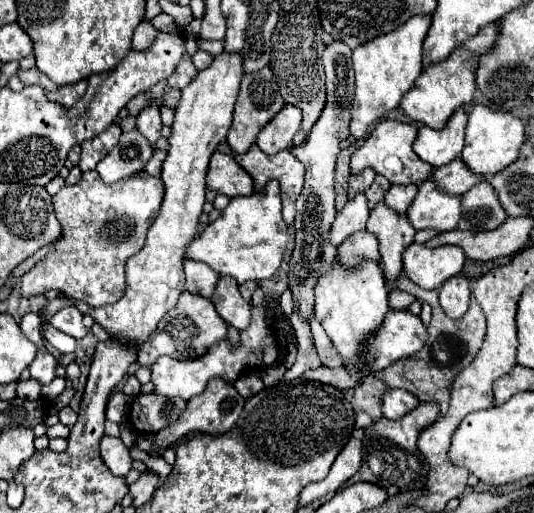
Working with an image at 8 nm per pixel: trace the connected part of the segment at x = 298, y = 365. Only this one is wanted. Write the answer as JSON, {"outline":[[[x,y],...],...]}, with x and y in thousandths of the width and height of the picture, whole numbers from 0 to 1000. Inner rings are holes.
{"outline":[[[549,604],[543,630],[556,659],[556,692],[549,713],[537,721],[532,739],[551,741],[564,737],[575,719],[592,719],[603,713],[594,690],[581,637],[569,628],[556,604]]]}

